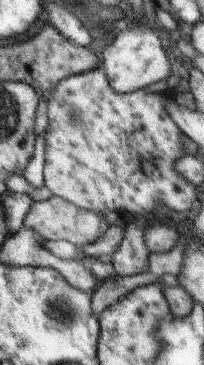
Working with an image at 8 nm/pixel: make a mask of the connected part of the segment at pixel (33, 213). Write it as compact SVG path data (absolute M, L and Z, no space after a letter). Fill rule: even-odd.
M55 195L46 201L32 202L24 218L24 227L32 230L45 241L63 240L74 243L80 248L97 240L108 229L104 214L85 210Z

